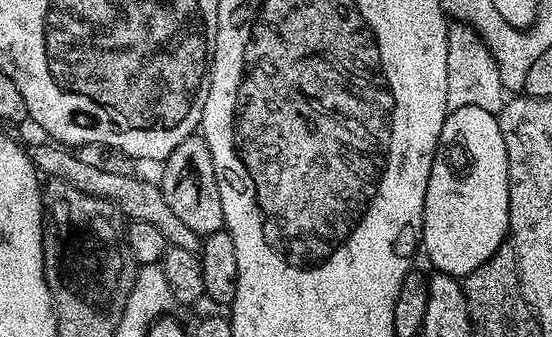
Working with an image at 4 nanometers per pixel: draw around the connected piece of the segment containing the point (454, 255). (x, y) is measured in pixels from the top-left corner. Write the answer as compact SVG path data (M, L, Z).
M457 108L448 113L443 122L441 136L439 137L439 149L435 155L431 171L429 172L429 184L425 192L425 204L423 205L423 237L421 239L422 253L427 253L429 261L435 265L434 269L441 274L451 274L457 279L464 279L473 268L479 268L497 252L497 248L504 245L509 238L509 184L507 183L507 153L505 152L505 140L501 140L501 128L499 119L494 114L485 112L485 108Z

